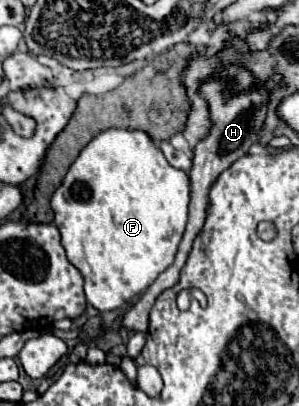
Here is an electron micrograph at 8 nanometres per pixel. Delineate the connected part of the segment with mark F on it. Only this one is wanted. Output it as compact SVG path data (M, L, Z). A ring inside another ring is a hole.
M107 129L99 133L69 167L61 187L51 197L55 225L63 233L67 259L85 277L85 295L89 305L99 311L117 309L137 293L143 293L161 271L165 271L177 253L187 223L189 175L167 163L165 155L145 135L145 131Z

